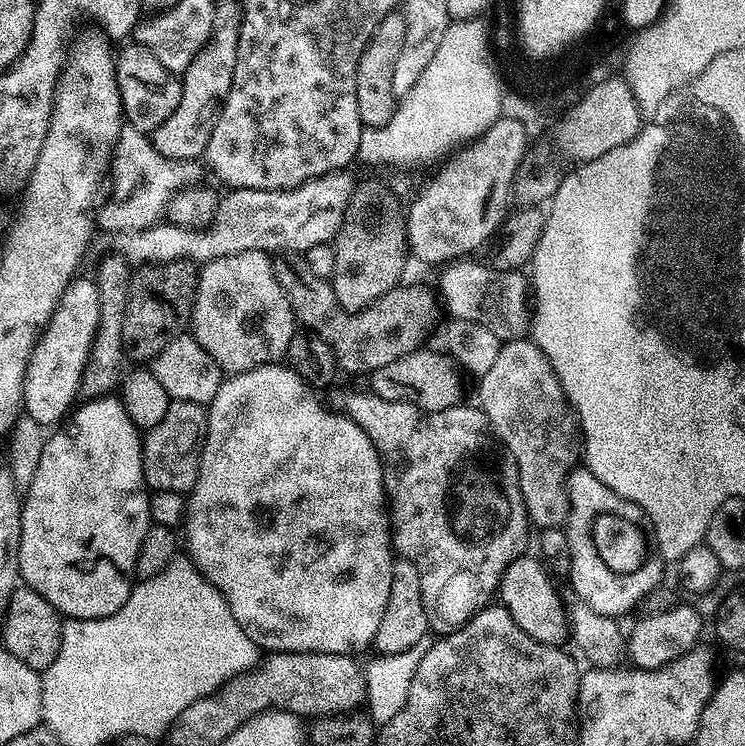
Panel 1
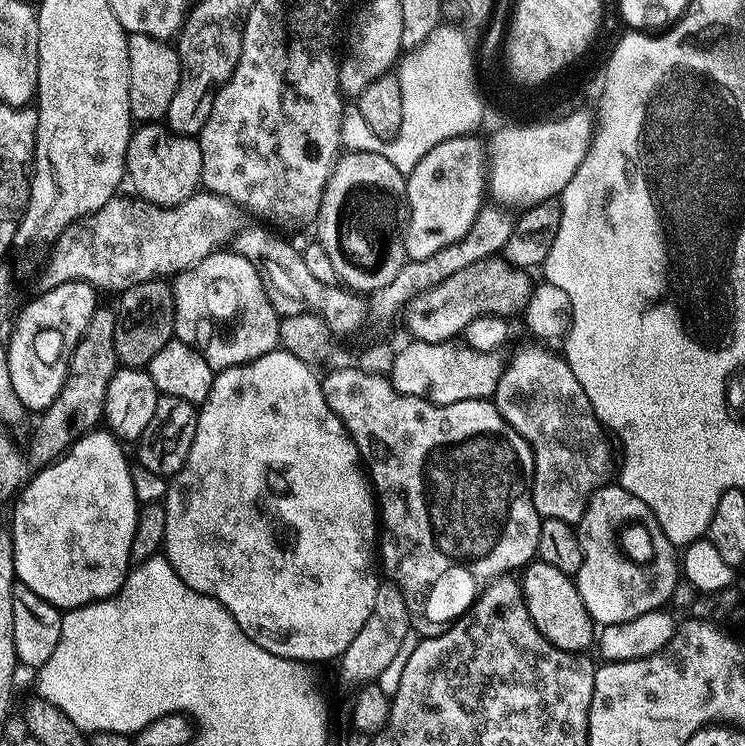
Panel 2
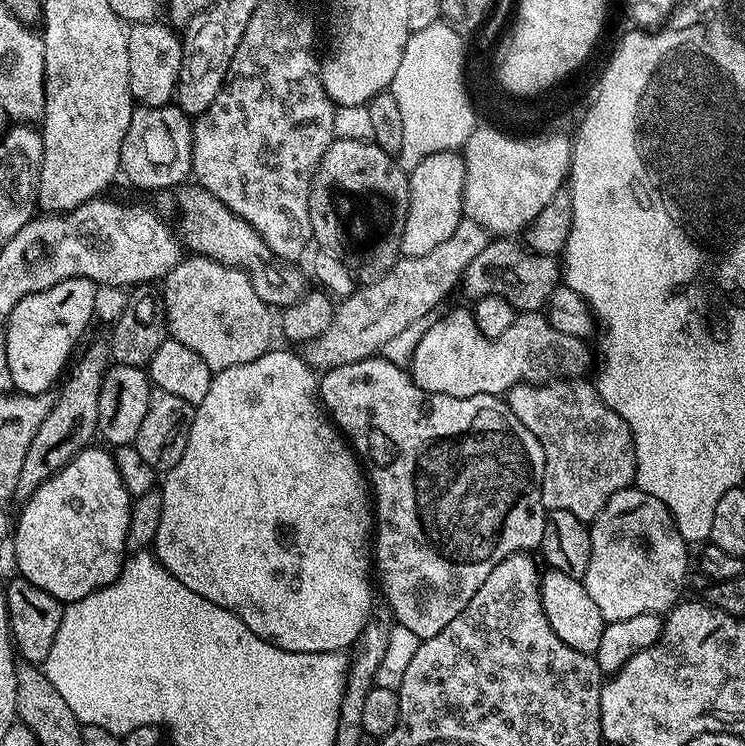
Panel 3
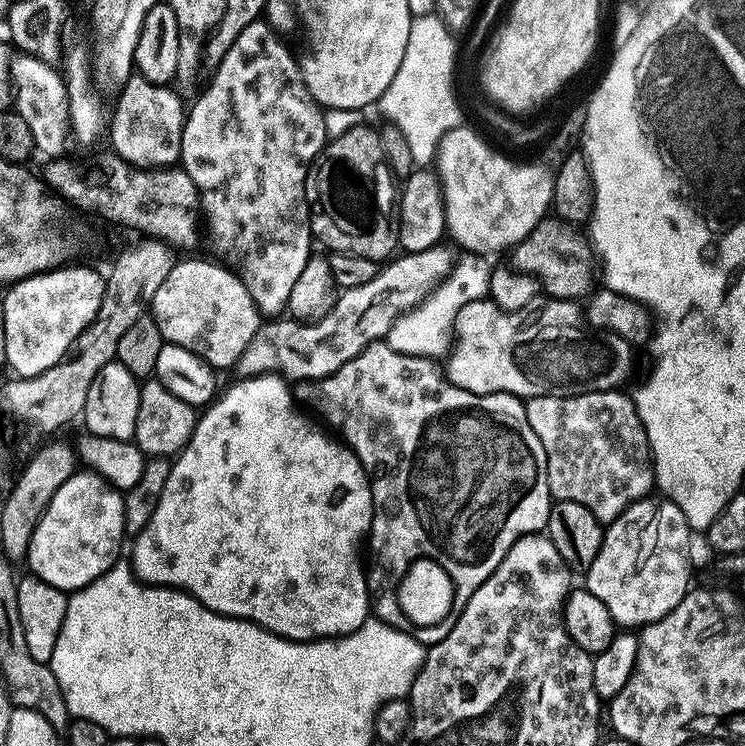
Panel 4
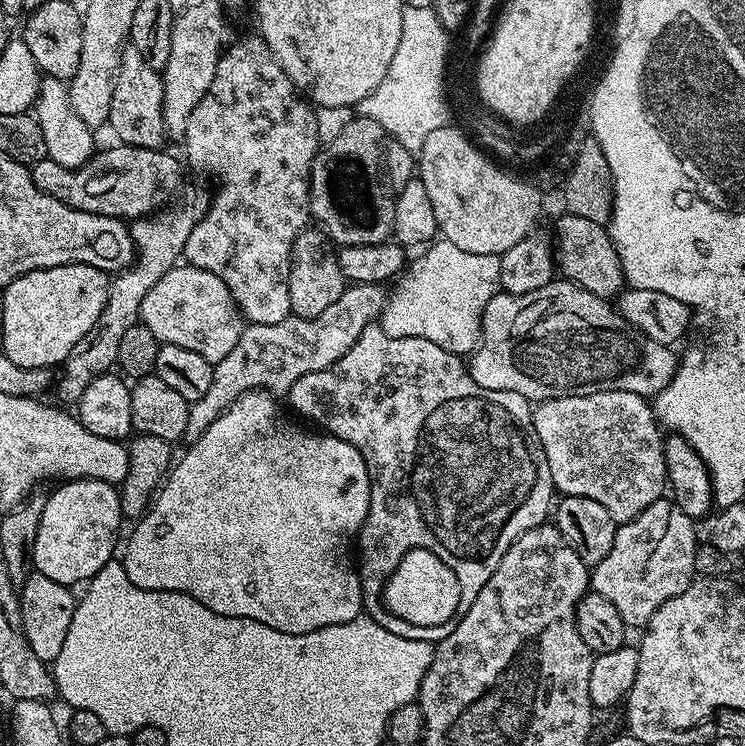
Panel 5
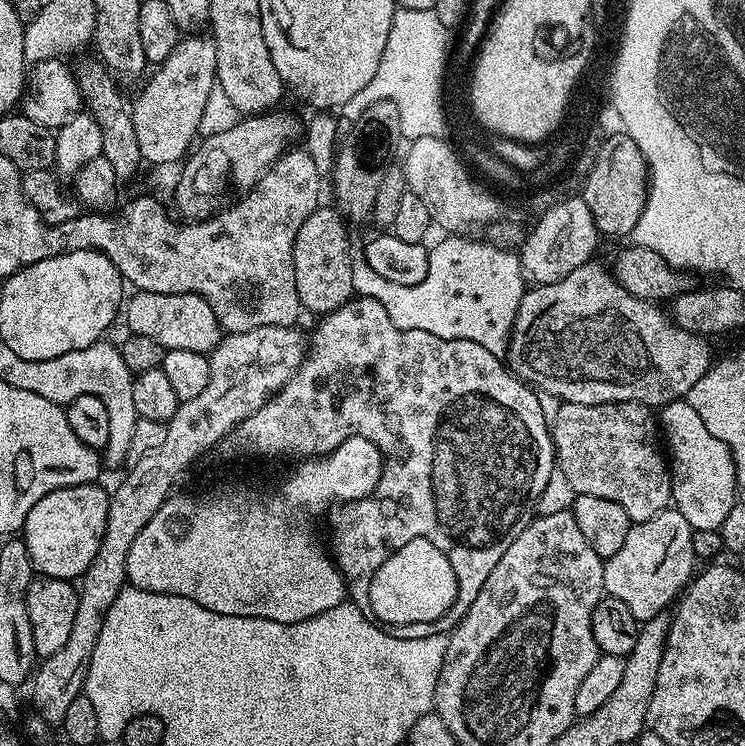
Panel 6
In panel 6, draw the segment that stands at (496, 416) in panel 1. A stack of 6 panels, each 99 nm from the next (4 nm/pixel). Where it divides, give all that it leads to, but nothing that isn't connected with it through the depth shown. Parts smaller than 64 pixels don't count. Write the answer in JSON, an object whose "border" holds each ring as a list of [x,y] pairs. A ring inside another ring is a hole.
{"border":[[[622,402],[621,404],[586,406],[585,404],[561,403],[551,421],[550,431],[552,446],[556,450],[558,470],[577,494],[594,498],[610,498],[610,502],[618,502],[618,506],[626,510],[633,525],[654,518],[672,504],[670,464],[662,451],[657,417],[647,404]]]}

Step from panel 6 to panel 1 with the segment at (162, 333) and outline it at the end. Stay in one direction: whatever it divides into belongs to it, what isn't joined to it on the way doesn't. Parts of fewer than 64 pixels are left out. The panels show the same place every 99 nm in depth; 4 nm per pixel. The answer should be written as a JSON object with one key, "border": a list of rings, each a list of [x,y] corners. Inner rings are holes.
{"border":[[[246,250],[217,260],[209,260],[199,269],[196,277],[196,297],[192,300],[190,334],[218,362],[221,372],[235,374],[254,370],[263,364],[283,361],[288,347],[298,334],[298,321],[292,313],[290,302],[272,269],[269,253]]]}

